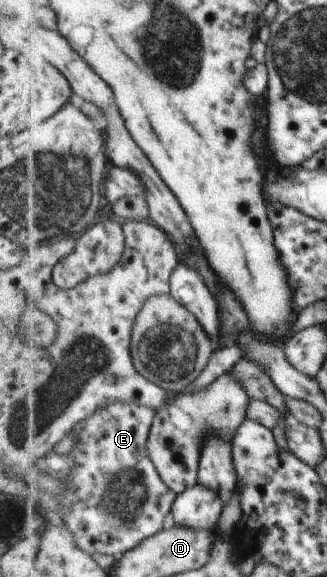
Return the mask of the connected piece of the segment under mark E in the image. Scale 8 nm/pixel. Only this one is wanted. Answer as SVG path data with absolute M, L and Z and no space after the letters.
M112 403L99 408L74 427L77 442L71 454L77 463L71 471L78 482L68 481L69 489L57 497L62 507L59 523L73 534L76 544L92 556L106 554L117 561L143 540L156 536L173 512L178 494L162 480L157 465L149 455L149 436L156 416L156 410L138 403Z

